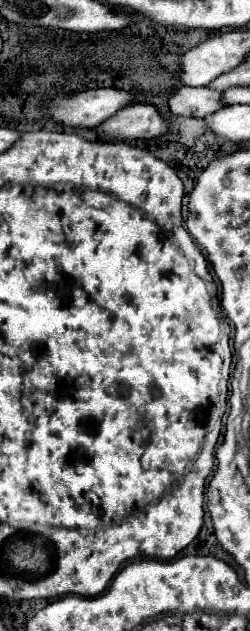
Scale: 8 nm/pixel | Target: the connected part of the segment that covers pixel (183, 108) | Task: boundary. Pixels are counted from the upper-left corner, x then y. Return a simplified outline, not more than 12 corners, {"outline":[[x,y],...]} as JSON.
{"outline":[[177,88],[169,98],[175,116],[201,118],[219,110],[221,92]]}

